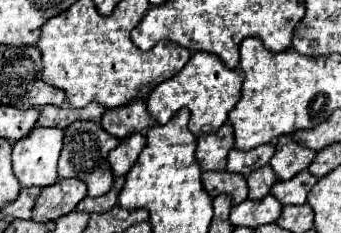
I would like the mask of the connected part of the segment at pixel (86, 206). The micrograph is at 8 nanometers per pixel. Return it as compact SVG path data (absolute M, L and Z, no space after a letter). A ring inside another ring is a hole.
M115 178L115 182L113 182L113 188L109 190L109 194L107 196L101 196L101 198L85 198L85 202L77 208L77 210L81 210L81 212L97 212L97 214L103 214L103 212L107 212L107 210L111 210L115 204L117 204L117 196L119 196L119 190L123 188L123 184L125 184L125 178Z

